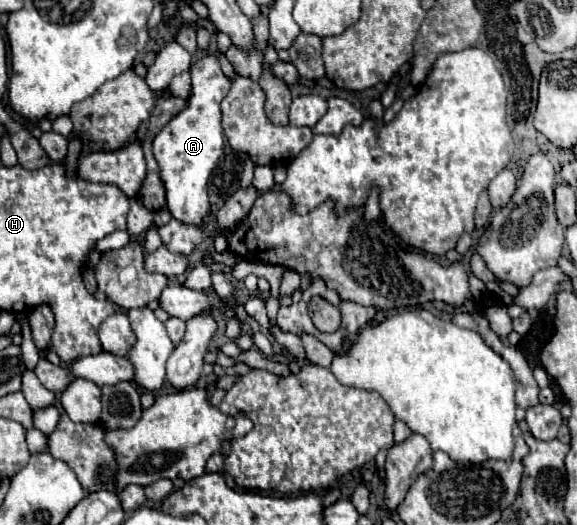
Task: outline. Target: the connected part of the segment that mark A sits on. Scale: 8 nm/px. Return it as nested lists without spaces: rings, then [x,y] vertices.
[[[212,54],[202,56],[190,70],[192,92],[186,108],[176,114],[162,132],[154,138],[154,156],[162,168],[162,182],[166,186],[166,200],[170,214],[192,226],[200,226],[202,218],[210,210],[208,202],[208,178],[224,154],[224,134],[220,126],[220,102],[230,90],[230,80],[220,70],[218,60]]]

